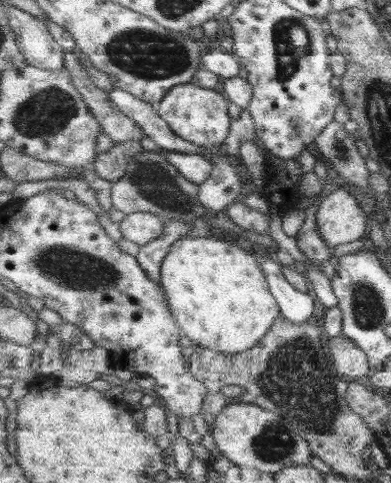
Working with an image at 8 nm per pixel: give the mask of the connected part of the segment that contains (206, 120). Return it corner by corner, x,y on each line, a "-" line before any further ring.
187,83
177,85
157,104
158,114
163,118
178,136
189,140
206,149
222,148
223,142
227,140
232,120
229,118
227,100
219,94
218,90
203,88
197,84

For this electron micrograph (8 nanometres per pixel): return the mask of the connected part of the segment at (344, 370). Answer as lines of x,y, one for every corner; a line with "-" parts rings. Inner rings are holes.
343,334
330,338
328,344
340,378
361,382
372,376
374,370
367,354
355,341

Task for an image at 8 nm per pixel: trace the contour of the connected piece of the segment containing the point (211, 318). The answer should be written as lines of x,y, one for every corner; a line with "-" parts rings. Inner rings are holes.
210,233
205,237
181,238
171,246
169,254
163,260
161,284
177,324
196,348
207,347
209,350
229,354
252,350
282,316
280,305
270,291
263,265
251,249
229,239
211,236

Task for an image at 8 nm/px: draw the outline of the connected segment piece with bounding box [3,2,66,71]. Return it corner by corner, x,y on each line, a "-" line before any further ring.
3,2
3,6
7,8
11,28
18,37
19,46
29,65
51,71
66,68
65,51
43,19
11,3

